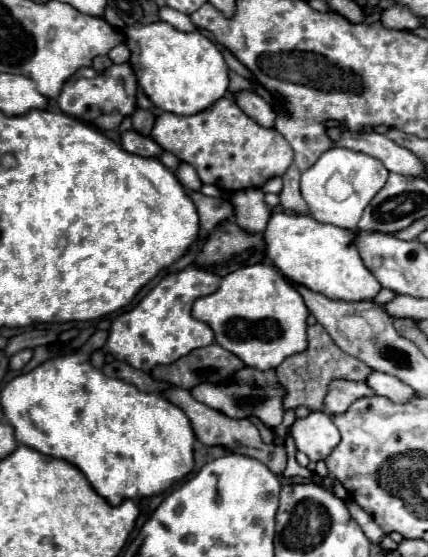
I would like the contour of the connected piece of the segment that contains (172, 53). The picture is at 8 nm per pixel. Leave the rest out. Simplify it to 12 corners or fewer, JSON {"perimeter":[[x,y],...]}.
{"perimeter":[[125,26],[129,64],[157,108],[191,116],[227,94],[199,30]]}

